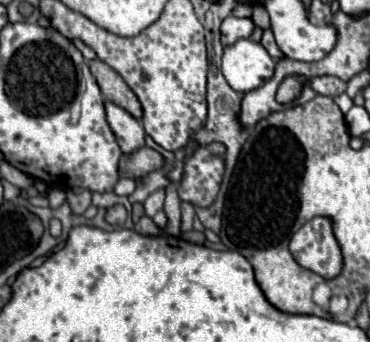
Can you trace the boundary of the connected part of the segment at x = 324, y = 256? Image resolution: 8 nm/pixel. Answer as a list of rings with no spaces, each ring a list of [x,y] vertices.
[[[314,217],[290,239],[290,253],[298,265],[332,279],[342,271],[342,253],[326,217]]]

